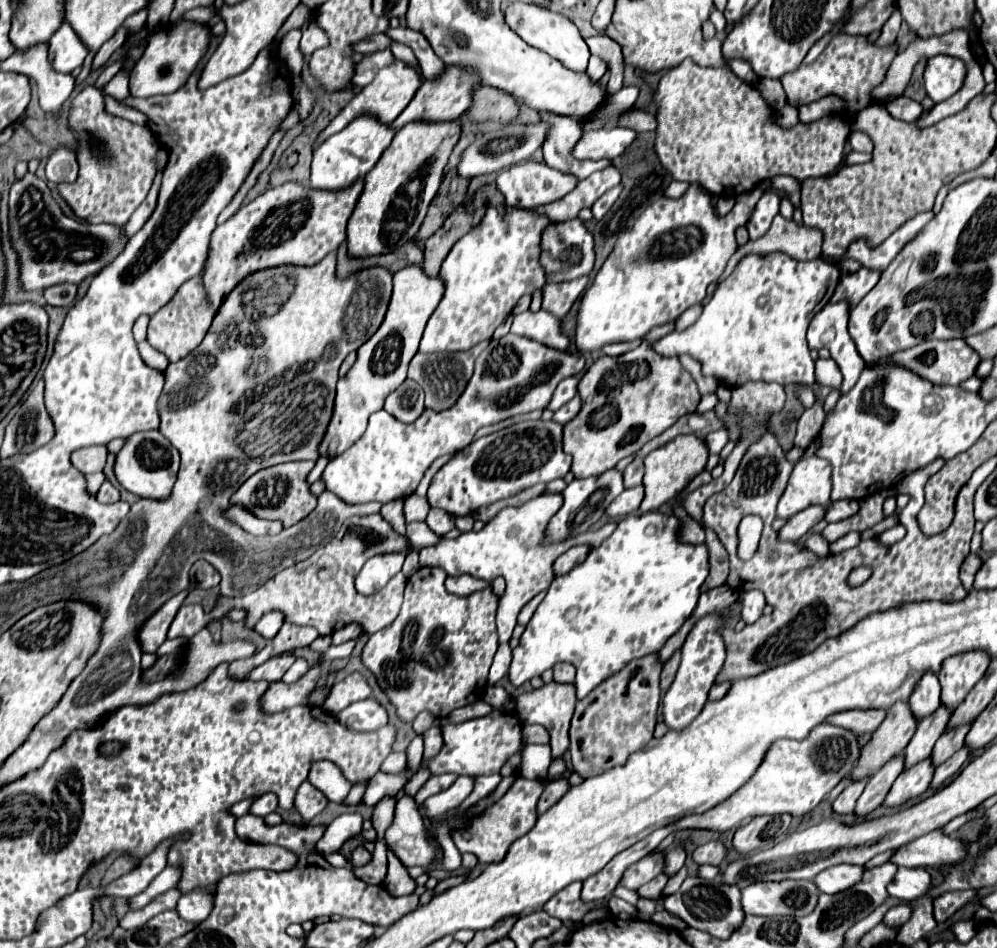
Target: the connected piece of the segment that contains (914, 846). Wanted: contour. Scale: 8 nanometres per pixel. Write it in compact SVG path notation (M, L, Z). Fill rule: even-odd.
M932 831L902 845L890 863L898 867L934 867L934 865L954 865L968 855L968 849L954 837L942 831Z

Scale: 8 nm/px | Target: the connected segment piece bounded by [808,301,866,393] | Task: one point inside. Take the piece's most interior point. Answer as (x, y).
(829, 328)

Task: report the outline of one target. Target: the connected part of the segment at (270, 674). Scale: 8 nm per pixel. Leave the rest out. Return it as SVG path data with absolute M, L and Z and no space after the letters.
M284 653L284 655L280 655L280 657L272 657L272 659L268 659L264 665L256 667L256 669L250 673L250 677L252 677L252 681L260 681L260 679L264 679L264 681L268 681L268 683L280 681L282 675L292 667L294 661L296 661L296 655L294 655L294 653Z

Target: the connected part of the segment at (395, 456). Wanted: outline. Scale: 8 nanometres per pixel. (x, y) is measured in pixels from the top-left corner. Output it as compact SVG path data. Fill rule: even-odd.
M520 335L492 339L476 359L466 391L452 409L444 413L432 413L426 409L412 425L400 423L392 415L384 413L384 409L372 413L364 435L344 453L336 455L324 469L322 479L326 489L346 503L388 503L392 499L404 499L416 491L426 469L440 455L452 455L464 449L472 443L474 433L480 427L494 425L534 409L546 409L556 385L566 377L578 375L584 365L586 361L582 353L556 351Z

